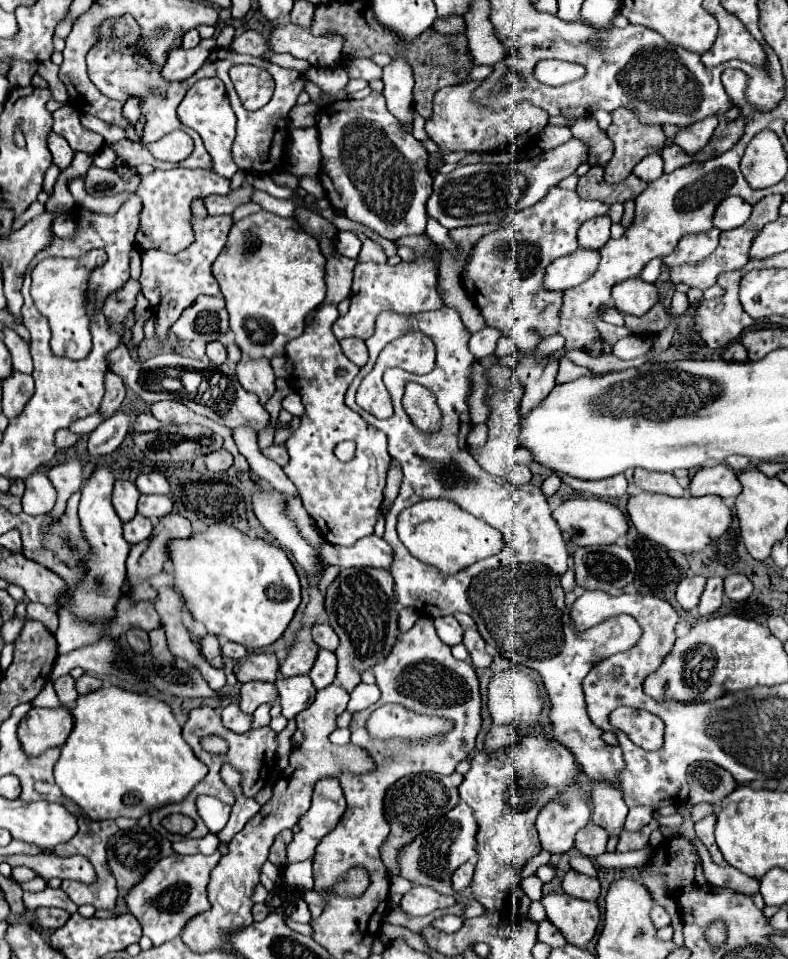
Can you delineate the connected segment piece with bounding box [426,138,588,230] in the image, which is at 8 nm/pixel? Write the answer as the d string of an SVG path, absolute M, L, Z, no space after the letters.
M570 138L566 144L540 152L536 158L508 162L508 164L468 164L456 168L450 174L432 174L432 196L426 202L426 212L430 218L438 220L444 228L460 228L460 226L476 226L488 222L500 222L508 214L524 210L536 204L552 186L560 180L568 178L588 160L588 144Z

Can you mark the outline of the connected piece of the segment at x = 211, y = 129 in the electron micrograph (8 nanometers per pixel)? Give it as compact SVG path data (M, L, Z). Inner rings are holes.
M204 78L198 80L184 96L184 102L180 102L178 106L178 118L184 126L195 130L204 142L204 148L208 150L210 158L212 158L212 172L224 176L224 178L232 178L234 172L238 170L238 166L232 162L230 156L230 146L234 142L236 135L236 115L230 108L224 84L218 78Z

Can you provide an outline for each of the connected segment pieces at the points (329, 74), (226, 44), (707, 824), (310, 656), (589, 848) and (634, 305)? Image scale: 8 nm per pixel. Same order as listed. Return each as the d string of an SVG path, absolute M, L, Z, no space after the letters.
M310 68L306 72L306 78L312 80L314 84L318 84L318 88L322 92L328 92L332 96L336 96L338 100L342 100L344 94L344 86L348 84L348 74L344 68L336 68L336 70L316 70Z
M231 25L224 27L217 36L217 38L215 39L216 47L229 49L234 37L235 37L235 28Z
M708 814L706 818L702 818L694 824L694 832L696 832L696 838L708 848L714 864L722 864L724 858L722 858L722 854L720 854L716 842L714 842L714 824L716 824L716 816Z
M312 640L294 642L288 650L286 660L280 664L280 674L286 678L308 674L316 660L316 654L318 654L318 646Z
M590 822L588 826L584 826L584 830L580 830L576 834L576 850L588 858L596 858L606 850L606 842L608 842L608 834L604 834L604 830L600 830L600 826L596 826L594 822Z
M628 278L612 288L612 300L622 314L640 316L658 302L658 292L654 284L648 284L642 278Z

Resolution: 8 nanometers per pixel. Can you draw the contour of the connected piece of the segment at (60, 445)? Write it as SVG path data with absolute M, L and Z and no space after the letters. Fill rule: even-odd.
M58 430L56 432L56 448L58 450L64 450L64 448L70 448L70 446L74 446L76 442L78 442L78 434L74 434L74 432L70 432L70 430Z

